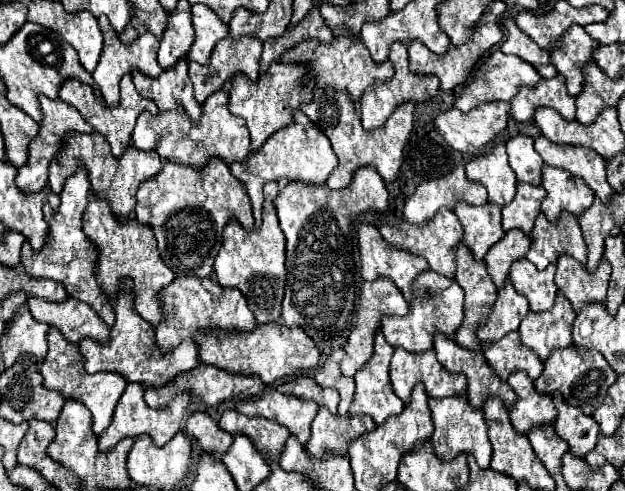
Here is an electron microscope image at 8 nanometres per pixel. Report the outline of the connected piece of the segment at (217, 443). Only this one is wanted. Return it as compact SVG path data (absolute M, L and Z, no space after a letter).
M192 412L188 416L186 434L192 436L202 450L212 450L216 458L220 458L232 442L232 434L222 430L206 412Z

